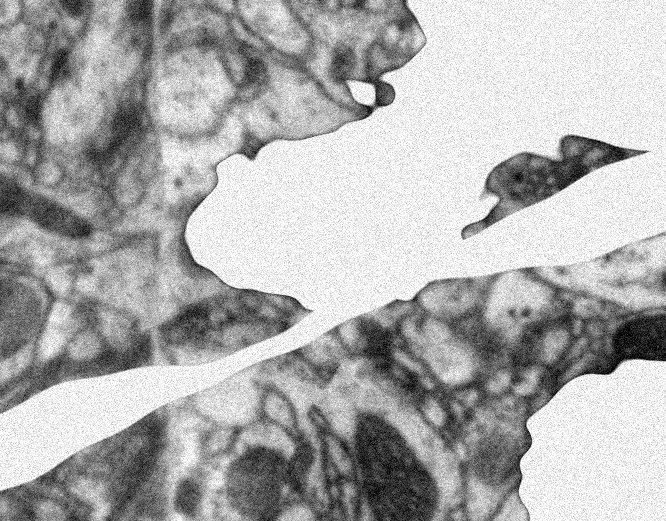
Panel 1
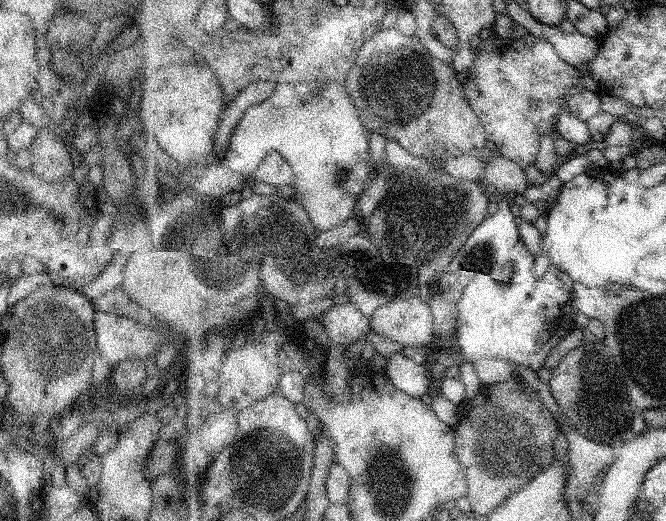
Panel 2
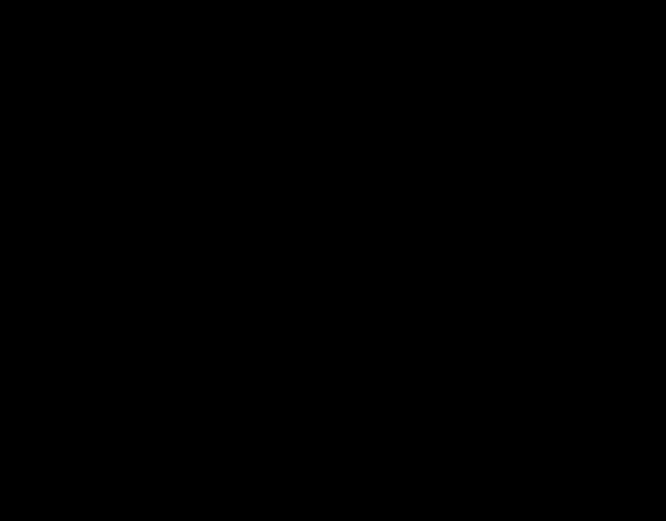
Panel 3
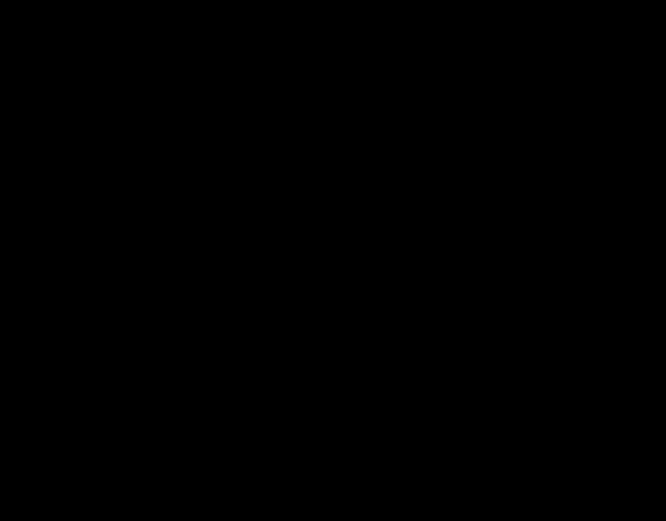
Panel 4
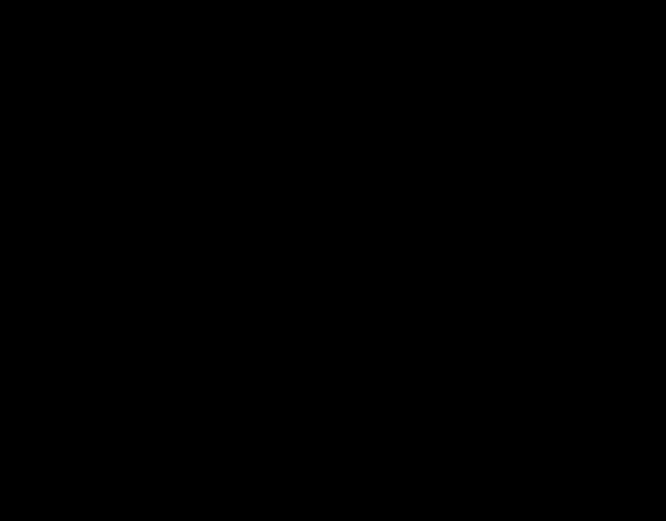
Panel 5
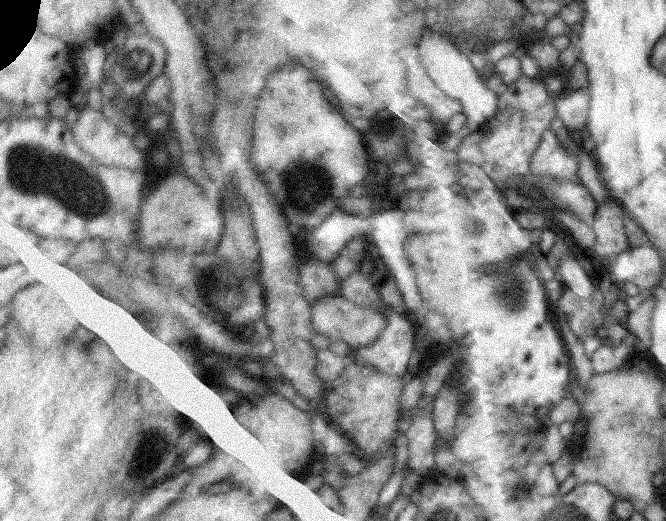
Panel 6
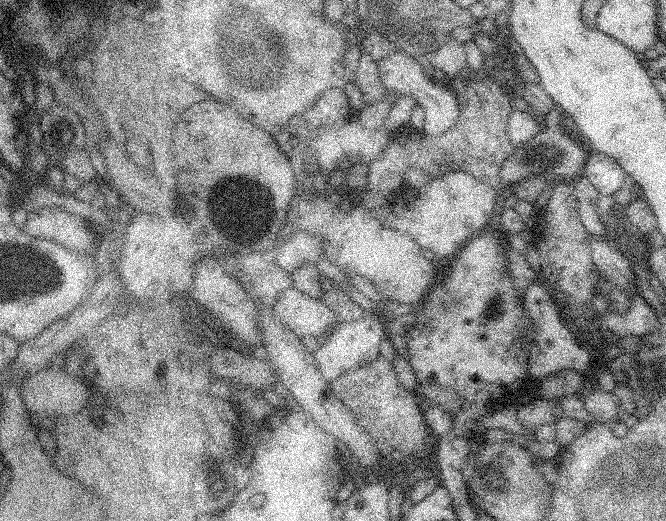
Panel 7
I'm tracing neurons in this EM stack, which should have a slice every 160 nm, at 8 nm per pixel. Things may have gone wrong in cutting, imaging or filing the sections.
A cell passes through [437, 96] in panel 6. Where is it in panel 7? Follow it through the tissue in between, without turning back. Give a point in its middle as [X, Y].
[368, 78]

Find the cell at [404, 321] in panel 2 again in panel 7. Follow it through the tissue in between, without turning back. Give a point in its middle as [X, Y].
[307, 316]

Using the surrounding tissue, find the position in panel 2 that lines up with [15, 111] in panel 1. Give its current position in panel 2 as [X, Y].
[1, 103]

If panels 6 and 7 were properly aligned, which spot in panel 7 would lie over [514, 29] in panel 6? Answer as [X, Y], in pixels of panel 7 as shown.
[448, 15]

